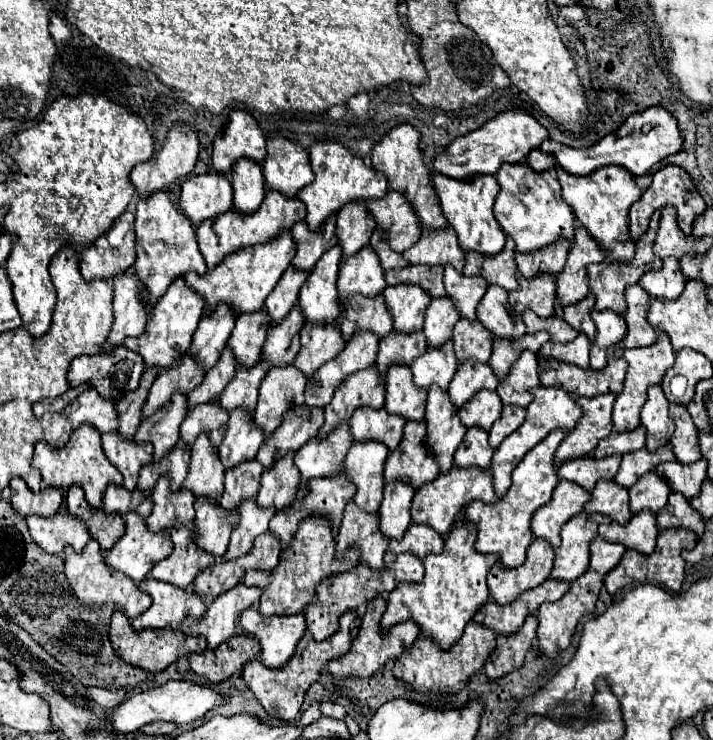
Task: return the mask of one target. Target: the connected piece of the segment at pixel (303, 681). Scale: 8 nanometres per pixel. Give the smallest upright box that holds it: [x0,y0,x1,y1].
[243,611,361,721]

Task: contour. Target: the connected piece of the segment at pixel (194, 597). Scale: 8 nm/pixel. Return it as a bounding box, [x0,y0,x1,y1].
[186,593,206,617]

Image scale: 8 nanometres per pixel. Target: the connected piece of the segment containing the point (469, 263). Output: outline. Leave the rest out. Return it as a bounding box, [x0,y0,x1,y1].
[463,237,519,291]

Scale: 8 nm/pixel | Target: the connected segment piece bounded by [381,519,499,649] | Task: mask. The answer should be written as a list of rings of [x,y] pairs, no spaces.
[[[465,519],[457,521],[451,533],[445,539],[445,547],[439,555],[427,555],[425,577],[421,583],[401,583],[387,597],[387,611],[381,619],[383,629],[387,631],[395,623],[415,619],[421,627],[421,633],[431,637],[441,649],[449,649],[463,635],[465,625],[473,619],[477,609],[489,601],[487,589],[487,571],[493,563],[499,561],[497,555],[483,555],[475,549],[477,531],[473,523],[465,523]]]

